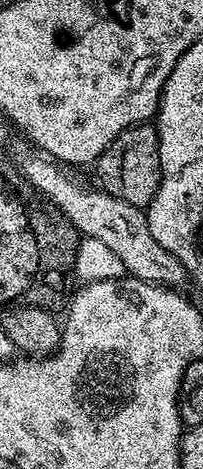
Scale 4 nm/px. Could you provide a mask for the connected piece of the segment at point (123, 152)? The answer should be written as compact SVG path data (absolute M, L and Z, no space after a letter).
M140 124L121 132L111 141L109 148L105 148L105 152L95 159L94 170L99 177L98 185L108 194L117 196L117 200L125 200L125 204L146 208L157 196L161 180L158 129L151 124Z

